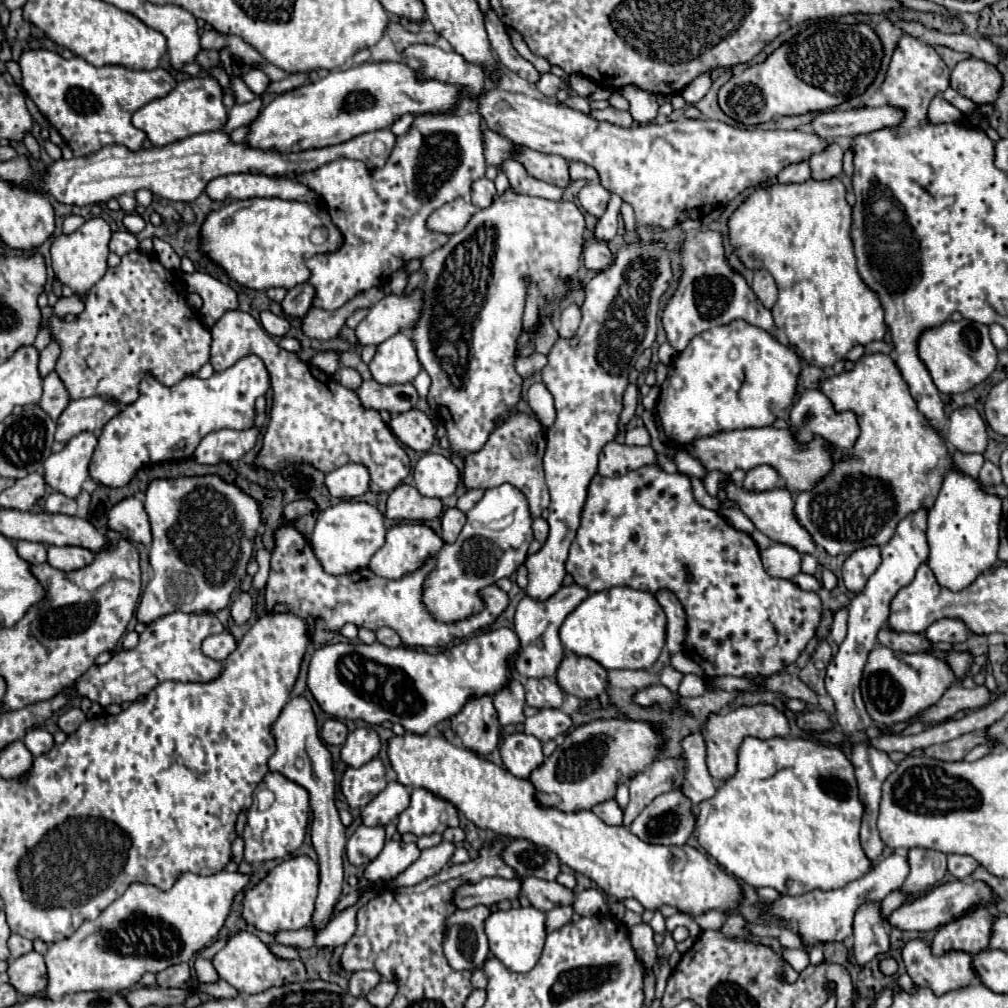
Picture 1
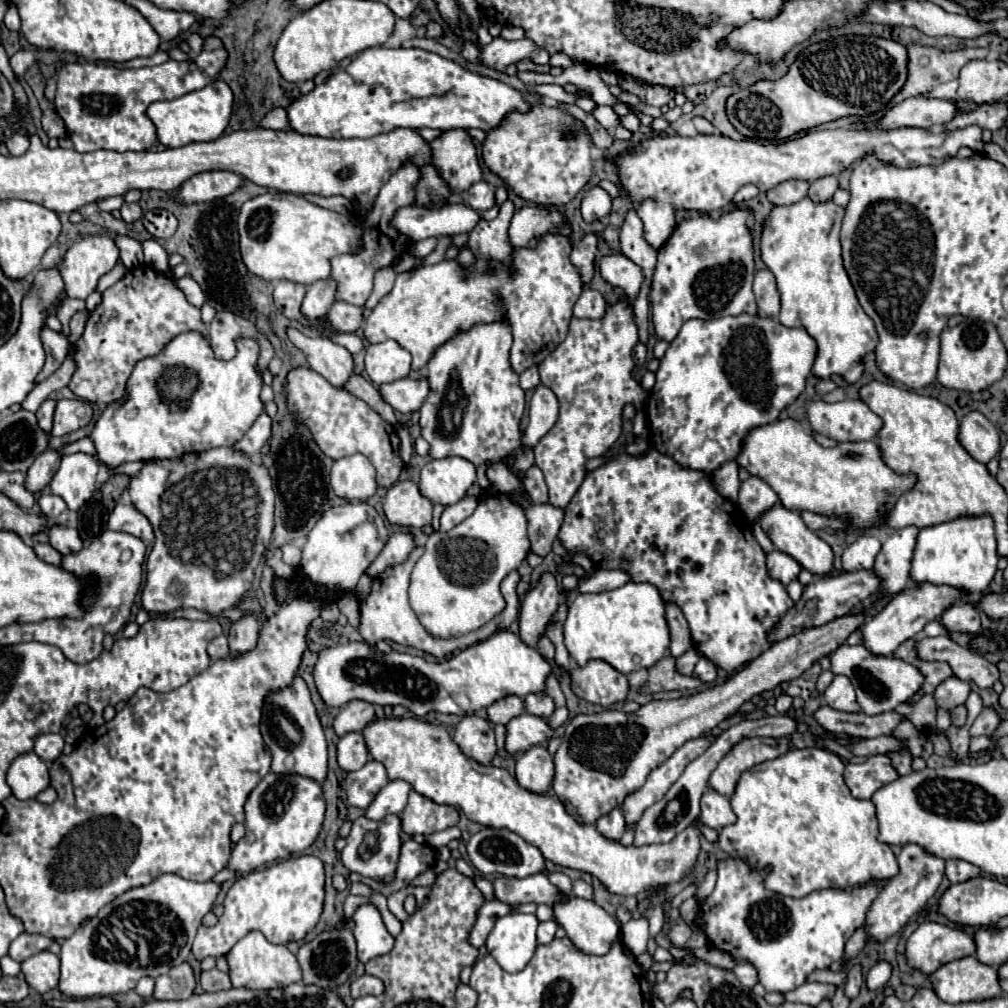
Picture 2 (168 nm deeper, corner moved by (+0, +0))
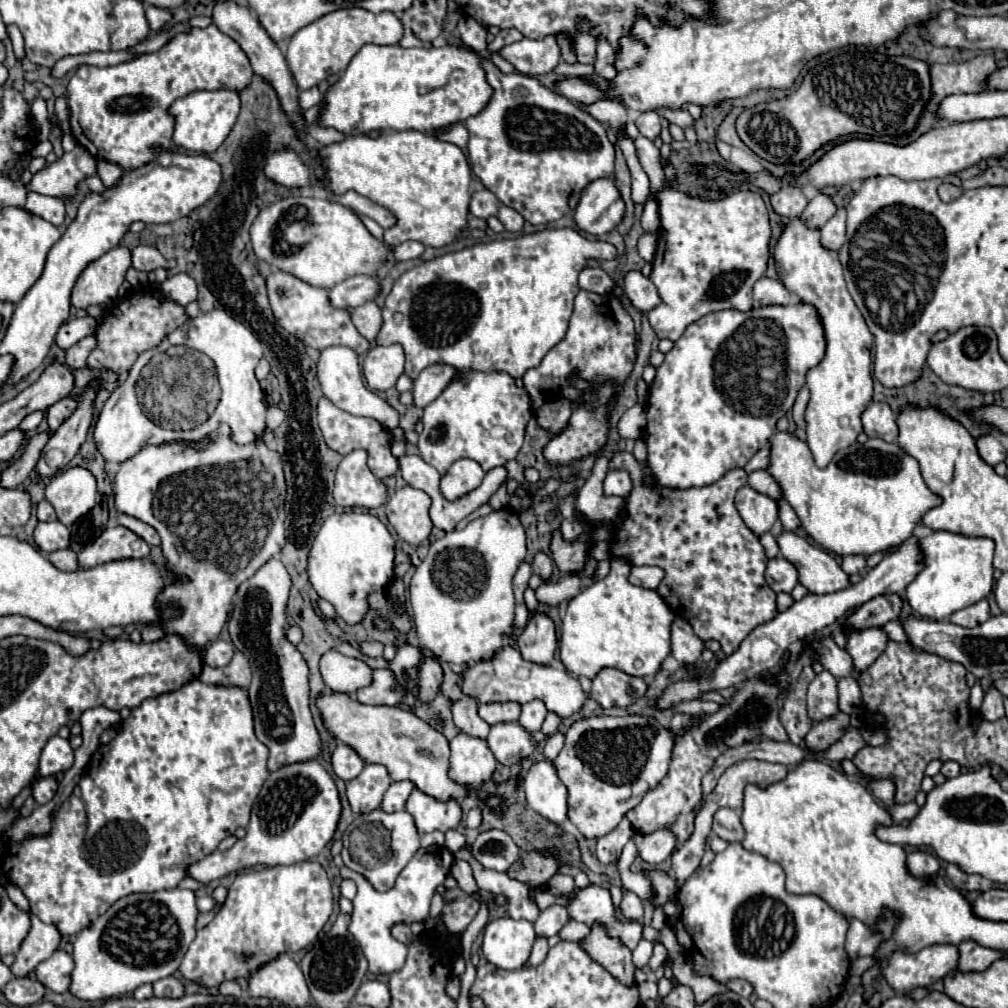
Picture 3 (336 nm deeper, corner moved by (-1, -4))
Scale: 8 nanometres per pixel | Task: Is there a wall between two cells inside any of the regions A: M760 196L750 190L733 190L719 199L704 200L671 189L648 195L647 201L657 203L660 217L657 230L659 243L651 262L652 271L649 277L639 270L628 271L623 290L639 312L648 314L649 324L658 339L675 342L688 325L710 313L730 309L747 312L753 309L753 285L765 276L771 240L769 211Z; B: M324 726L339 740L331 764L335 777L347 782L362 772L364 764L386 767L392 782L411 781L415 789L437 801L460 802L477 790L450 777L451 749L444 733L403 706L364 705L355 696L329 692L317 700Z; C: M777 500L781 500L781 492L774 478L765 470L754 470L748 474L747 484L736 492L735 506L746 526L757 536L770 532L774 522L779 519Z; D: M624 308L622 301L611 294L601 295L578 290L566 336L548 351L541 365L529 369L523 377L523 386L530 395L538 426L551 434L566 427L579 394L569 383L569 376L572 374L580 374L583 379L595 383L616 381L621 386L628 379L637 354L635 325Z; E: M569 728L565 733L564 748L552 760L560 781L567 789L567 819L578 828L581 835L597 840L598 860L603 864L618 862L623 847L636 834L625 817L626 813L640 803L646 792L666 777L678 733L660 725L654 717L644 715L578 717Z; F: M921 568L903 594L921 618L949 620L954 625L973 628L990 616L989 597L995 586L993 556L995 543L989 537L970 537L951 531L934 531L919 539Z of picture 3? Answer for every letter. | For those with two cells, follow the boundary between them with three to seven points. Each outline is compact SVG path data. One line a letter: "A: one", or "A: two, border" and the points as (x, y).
A: two, border (649, 277), (657, 291), (659, 303), (646, 312)
B: two, border (339, 742), (343, 741), (348, 744), (365, 763)
C: two, border (746, 484), (762, 492), (777, 499)
D: one
E: two, border (624, 816), (612, 830), (596, 839)
F: two, border (988, 599), (982, 598), (968, 606), (959, 608), (949, 619)

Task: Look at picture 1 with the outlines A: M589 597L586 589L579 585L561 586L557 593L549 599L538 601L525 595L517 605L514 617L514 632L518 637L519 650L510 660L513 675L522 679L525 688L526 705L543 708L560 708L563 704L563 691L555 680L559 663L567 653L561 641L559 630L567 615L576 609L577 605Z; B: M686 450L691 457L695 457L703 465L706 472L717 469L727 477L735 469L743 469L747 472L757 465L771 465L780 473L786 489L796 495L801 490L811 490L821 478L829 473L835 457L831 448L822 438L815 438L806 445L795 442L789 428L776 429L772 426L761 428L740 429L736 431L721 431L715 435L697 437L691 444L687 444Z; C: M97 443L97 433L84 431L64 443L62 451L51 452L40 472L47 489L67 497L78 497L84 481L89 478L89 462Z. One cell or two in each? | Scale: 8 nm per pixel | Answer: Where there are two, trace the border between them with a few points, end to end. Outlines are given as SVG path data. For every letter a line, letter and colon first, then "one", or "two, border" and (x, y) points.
A: two, border (522, 679), (544, 676), (554, 679)
B: one
C: one

